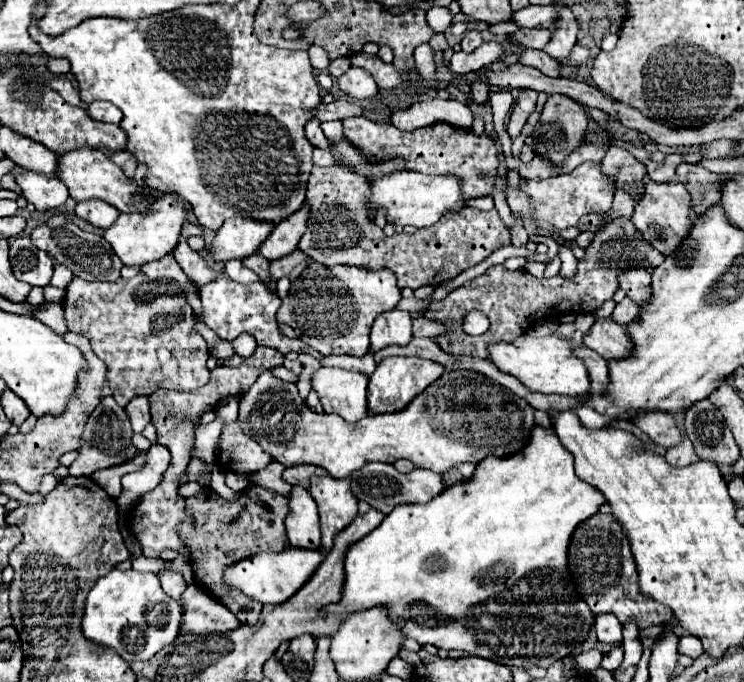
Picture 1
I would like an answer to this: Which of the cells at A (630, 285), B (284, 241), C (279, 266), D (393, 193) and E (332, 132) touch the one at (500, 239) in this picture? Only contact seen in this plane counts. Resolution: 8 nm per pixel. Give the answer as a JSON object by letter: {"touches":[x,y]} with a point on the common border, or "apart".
{"A":"apart","B":{"touches":[306,223]},"C":{"touches":[305,253]},"D":{"touches":[367,199]},"E":"apart"}

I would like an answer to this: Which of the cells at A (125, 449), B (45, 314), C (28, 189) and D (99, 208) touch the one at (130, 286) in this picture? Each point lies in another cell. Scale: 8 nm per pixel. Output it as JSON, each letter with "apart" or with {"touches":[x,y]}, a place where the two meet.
{"A":{"touches":[117,403]},"B":{"touches":[64,316]},"C":"apart","D":"apart"}

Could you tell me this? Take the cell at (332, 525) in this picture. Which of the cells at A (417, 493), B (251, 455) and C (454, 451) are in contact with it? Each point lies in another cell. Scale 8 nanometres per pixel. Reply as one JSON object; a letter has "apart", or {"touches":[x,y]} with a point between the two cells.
{"A":{"touches":[350,490]},"B":"apart","C":{"touches":[337,477]}}

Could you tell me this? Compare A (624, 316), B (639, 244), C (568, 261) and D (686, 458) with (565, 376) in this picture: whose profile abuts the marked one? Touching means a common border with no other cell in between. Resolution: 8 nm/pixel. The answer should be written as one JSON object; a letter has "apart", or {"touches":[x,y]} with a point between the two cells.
{"A":"apart","B":{"touches":[508,341]},"C":"apart","D":"apart"}

